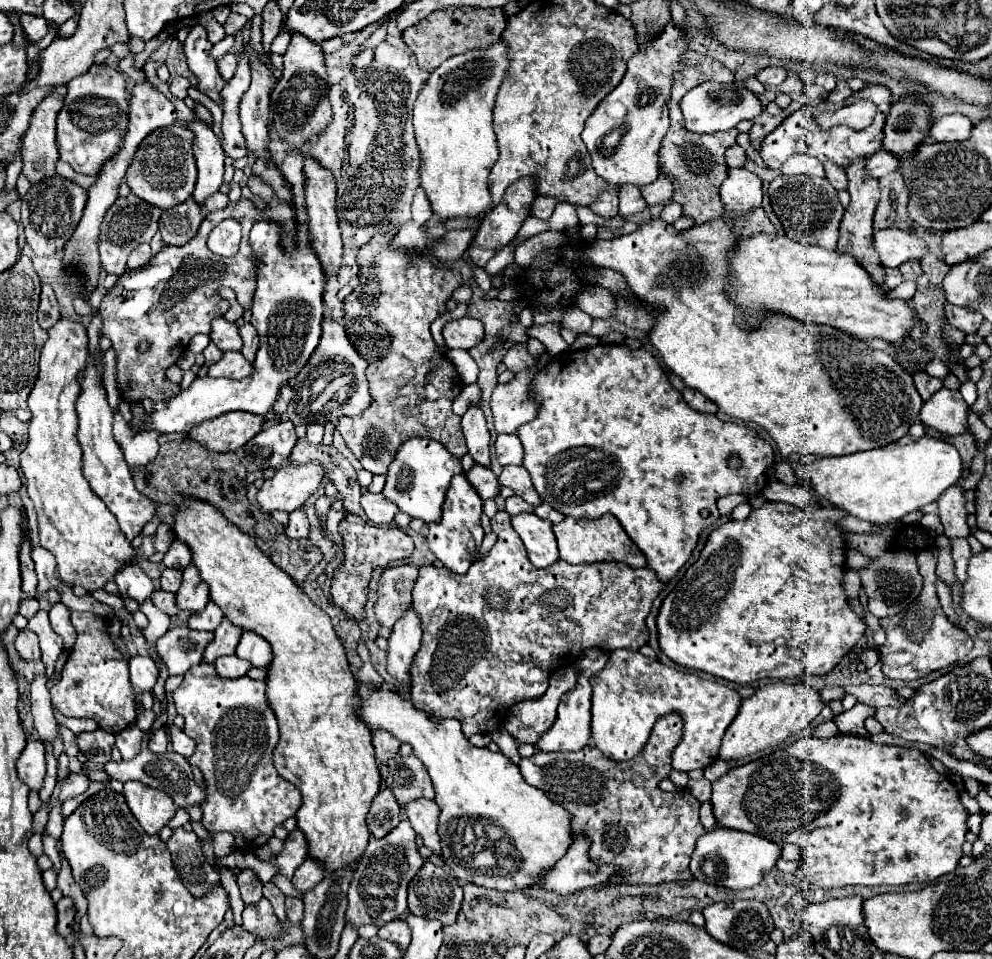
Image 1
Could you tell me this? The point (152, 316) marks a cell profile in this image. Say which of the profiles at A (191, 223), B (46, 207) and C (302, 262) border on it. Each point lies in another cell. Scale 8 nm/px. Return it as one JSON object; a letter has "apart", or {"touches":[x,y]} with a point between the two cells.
{"A":{"touches":[191,238]},"B":"apart","C":{"touches":[281,245]}}

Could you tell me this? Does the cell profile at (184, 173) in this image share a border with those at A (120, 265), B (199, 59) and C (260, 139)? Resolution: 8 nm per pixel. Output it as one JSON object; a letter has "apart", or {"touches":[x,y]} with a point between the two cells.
{"A":{"touches":[146,201]},"B":"apart","C":"apart"}

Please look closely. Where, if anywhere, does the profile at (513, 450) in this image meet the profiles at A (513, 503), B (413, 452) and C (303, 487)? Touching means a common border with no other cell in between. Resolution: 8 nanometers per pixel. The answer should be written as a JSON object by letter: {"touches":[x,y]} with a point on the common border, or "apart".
{"A":"apart","B":"apart","C":"apart"}

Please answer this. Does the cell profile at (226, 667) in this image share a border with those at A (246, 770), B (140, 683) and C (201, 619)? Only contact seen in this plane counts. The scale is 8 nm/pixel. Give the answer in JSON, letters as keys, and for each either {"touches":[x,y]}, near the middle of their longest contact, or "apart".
{"A":{"touches":[224,677]},"B":"apart","C":"apart"}

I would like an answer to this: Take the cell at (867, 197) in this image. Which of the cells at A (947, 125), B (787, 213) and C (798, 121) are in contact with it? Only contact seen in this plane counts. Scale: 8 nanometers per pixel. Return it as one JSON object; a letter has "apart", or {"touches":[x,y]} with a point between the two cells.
{"A":"apart","B":{"touches":[839,230]},"C":{"touches":[854,159]}}

